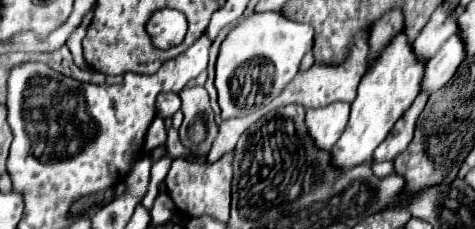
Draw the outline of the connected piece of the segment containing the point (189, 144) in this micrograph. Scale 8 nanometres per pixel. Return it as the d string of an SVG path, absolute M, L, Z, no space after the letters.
M185 87L179 93L183 101L183 125L179 129L179 137L183 145L199 159L207 155L213 139L217 137L217 125L213 119L213 109L209 105L209 95L205 87Z

